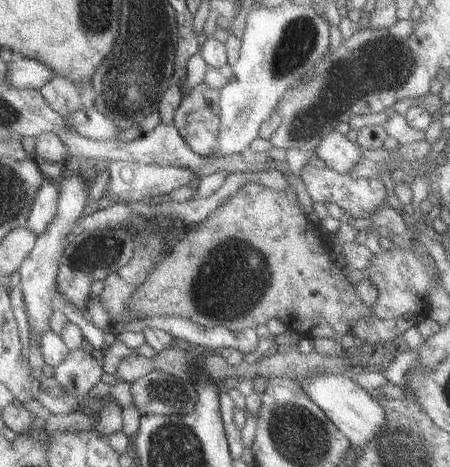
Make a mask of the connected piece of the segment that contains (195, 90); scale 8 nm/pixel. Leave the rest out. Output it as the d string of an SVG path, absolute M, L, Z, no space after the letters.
M201 82L183 95L172 114L172 125L197 156L209 156L217 146L218 96L219 90Z

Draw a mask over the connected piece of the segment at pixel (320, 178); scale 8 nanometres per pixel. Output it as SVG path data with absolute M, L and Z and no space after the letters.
M308 163L299 167L298 176L313 202L336 204L339 209L345 212L344 214L352 217L371 217L375 208L381 202L385 200L387 202L387 196L391 193L379 179L351 178L347 175L337 174L330 168L316 168Z

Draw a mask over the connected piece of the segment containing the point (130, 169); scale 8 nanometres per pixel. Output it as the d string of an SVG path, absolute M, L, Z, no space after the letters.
M111 161L107 166L108 179L102 190L103 196L108 199L109 205L118 202L137 202L137 200L145 201L148 198L156 198L157 196L165 196L179 186L188 185L191 180L199 177L199 174L191 168L177 168L174 166L163 167L159 165L144 165L131 161Z

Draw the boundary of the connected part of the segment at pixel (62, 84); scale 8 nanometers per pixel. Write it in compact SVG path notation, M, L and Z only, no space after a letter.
M51 76L41 88L37 88L43 102L54 110L61 118L77 112L92 108L93 96L89 82L71 82L61 76Z

